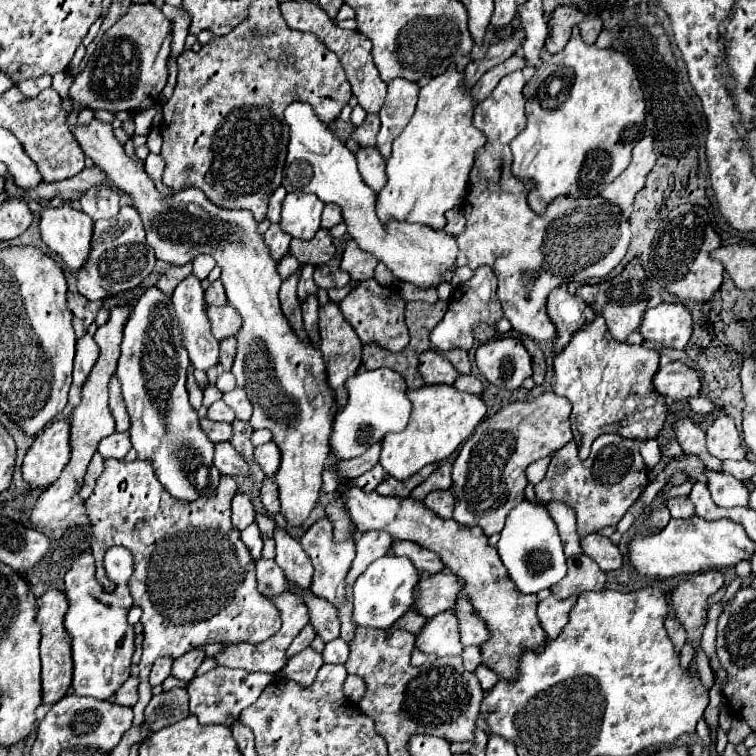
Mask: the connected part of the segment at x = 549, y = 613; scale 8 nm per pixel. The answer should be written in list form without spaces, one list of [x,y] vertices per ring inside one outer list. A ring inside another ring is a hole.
[[[549,596],[539,602],[537,616],[539,616],[539,622],[549,638],[555,638],[563,630],[563,626],[567,624],[569,610],[573,608],[575,602],[577,602],[577,596],[569,596],[565,600]]]

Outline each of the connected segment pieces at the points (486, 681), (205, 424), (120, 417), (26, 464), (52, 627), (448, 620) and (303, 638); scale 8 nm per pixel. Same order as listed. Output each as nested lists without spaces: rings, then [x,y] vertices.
[[[481,664],[481,666],[479,666],[479,668],[477,668],[473,674],[477,676],[477,680],[481,682],[481,688],[483,688],[485,692],[487,692],[487,690],[491,690],[491,688],[495,686],[497,678],[499,678],[495,672],[491,672],[491,670],[489,670],[487,666],[483,666],[483,664]]]
[[[199,418],[201,430],[207,434],[211,442],[227,442],[231,438],[231,426],[227,422],[213,422],[209,418]]]
[[[111,376],[111,382],[109,382],[109,408],[111,408],[111,414],[113,414],[115,424],[117,424],[115,430],[127,432],[129,430],[129,416],[127,416],[127,410],[125,410],[125,404],[123,404],[121,386],[119,386],[117,376]]]
[[[53,420],[33,442],[23,458],[23,480],[47,488],[53,484],[69,462],[69,422]]]
[[[51,588],[41,596],[41,606],[37,614],[37,622],[41,628],[41,678],[43,678],[43,704],[55,704],[59,702],[69,686],[71,686],[71,674],[73,674],[73,662],[71,662],[71,638],[63,626],[63,616],[67,612],[67,598],[63,590]]]
[[[447,610],[429,618],[423,630],[417,634],[415,648],[435,656],[459,656],[463,644],[459,642],[455,614]]]
[[[307,624],[301,632],[299,632],[299,636],[291,642],[291,646],[287,648],[287,660],[291,660],[295,654],[299,654],[301,650],[305,650],[309,644],[311,644],[311,640],[315,638],[315,630],[313,630],[313,626],[311,624]]]

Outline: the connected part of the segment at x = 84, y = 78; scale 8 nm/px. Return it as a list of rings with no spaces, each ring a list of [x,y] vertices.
[[[133,4],[131,10],[101,36],[97,50],[89,58],[87,66],[75,76],[73,86],[69,88],[69,96],[91,110],[103,108],[109,112],[139,112],[151,108],[157,102],[163,86],[167,84],[165,60],[169,54],[169,44],[171,22],[161,14],[161,10],[157,10],[153,4]]]

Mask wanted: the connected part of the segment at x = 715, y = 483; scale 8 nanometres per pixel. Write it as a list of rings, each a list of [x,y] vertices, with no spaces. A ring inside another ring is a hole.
[[[705,470],[705,476],[709,480],[709,492],[711,492],[715,504],[719,504],[723,508],[747,506],[749,490],[739,480],[735,480],[731,474]]]

